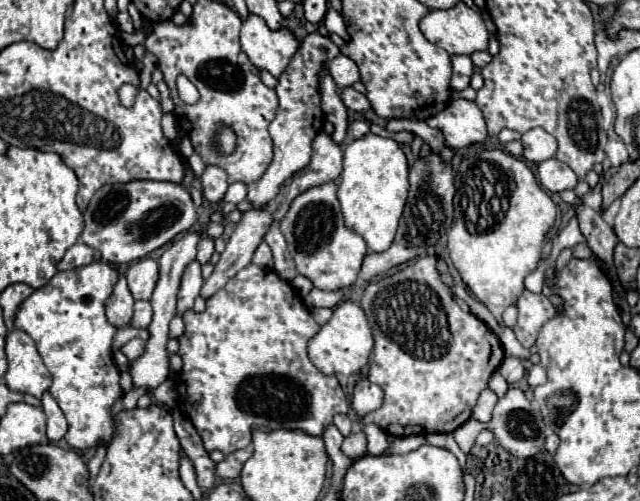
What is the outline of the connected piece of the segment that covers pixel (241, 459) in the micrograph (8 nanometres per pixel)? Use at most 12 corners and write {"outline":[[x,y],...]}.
{"outline":[[252,445],[232,451],[216,465],[222,479],[238,479],[252,455]]}

